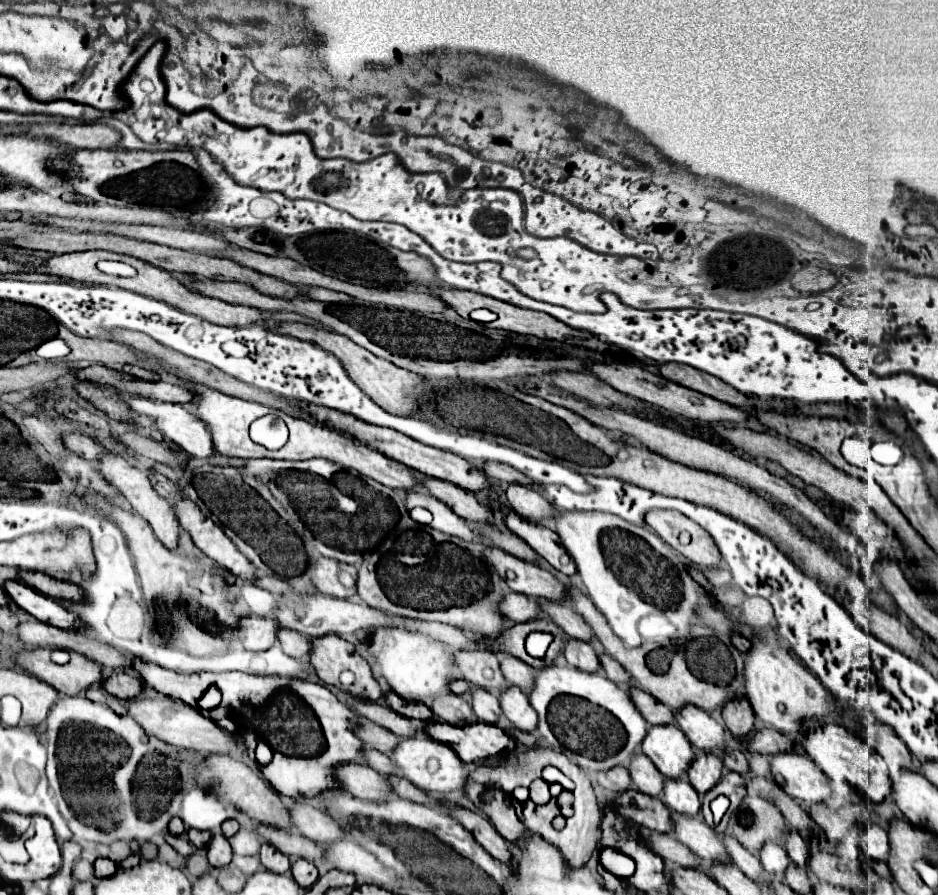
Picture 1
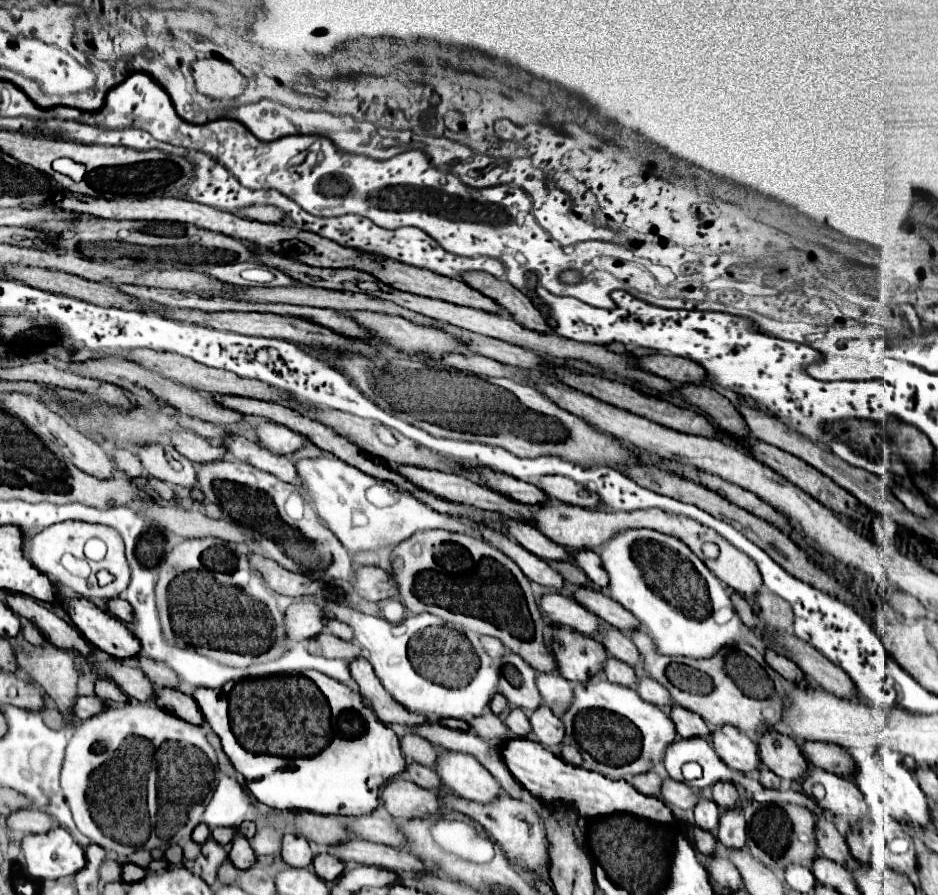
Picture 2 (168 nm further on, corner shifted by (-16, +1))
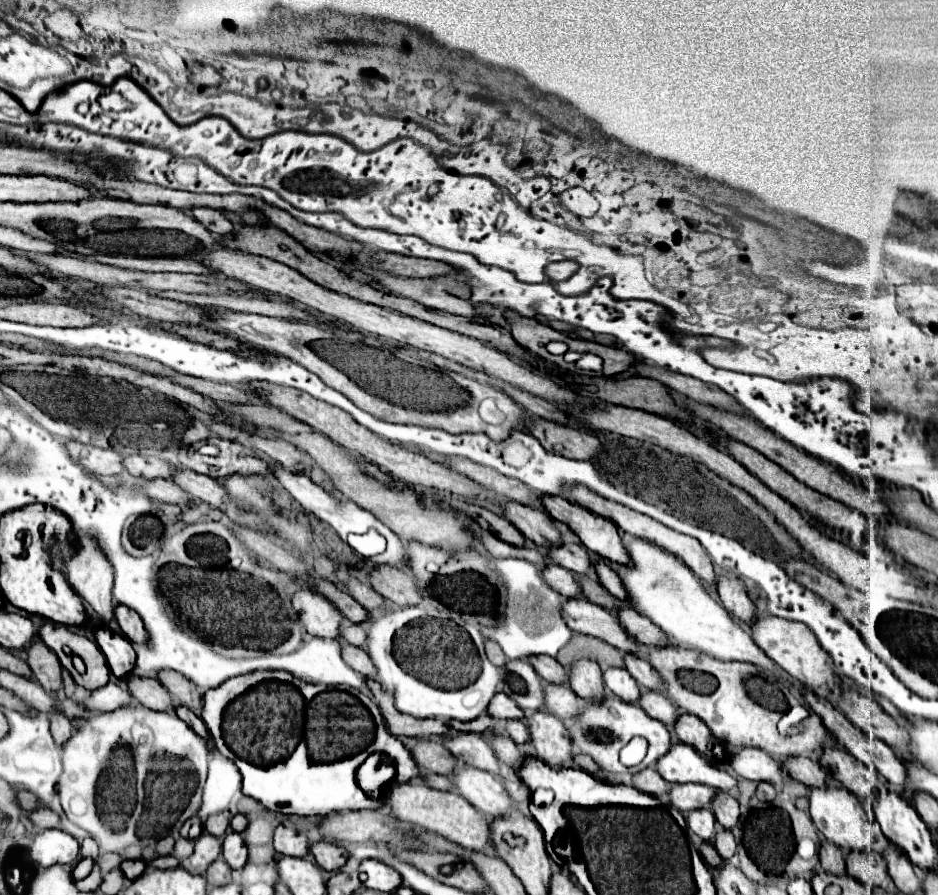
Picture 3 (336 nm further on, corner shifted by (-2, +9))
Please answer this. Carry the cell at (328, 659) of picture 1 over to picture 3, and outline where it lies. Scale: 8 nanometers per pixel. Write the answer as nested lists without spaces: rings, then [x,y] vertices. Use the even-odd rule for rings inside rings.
[[[366,679],[366,685],[370,687],[372,695],[376,697],[376,703],[378,703],[378,707],[384,715],[384,721],[386,721],[392,735],[406,735],[406,737],[420,737],[420,739],[426,739],[430,735],[438,735],[438,737],[448,735],[448,725],[444,721],[416,719],[416,717],[398,713],[398,709],[394,709],[392,697],[382,693],[382,689],[378,689],[378,683],[374,683],[372,679]]]

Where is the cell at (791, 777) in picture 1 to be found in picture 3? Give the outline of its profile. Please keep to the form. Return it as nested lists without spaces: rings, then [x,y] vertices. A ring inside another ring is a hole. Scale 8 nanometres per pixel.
[[[812,787],[810,789],[810,817],[814,825],[818,827],[820,835],[832,843],[836,843],[844,851],[854,851],[854,849],[870,849],[870,843],[864,841],[866,837],[866,827],[870,823],[868,811],[864,809],[862,801],[850,793],[844,787]]]

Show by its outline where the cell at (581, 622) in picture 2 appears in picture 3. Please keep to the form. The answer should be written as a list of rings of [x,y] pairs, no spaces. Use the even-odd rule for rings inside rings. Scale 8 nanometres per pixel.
[[[572,597],[572,599],[562,599],[562,617],[568,625],[570,631],[574,633],[584,633],[598,637],[614,647],[630,649],[632,653],[638,651],[638,645],[618,629],[618,621],[614,621],[614,613],[608,609],[590,603],[584,597]]]

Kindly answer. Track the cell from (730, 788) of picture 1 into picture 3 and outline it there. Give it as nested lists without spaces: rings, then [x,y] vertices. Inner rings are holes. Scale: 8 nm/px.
[[[720,829],[714,837],[714,847],[716,847],[716,851],[720,853],[722,859],[730,859],[734,855],[734,849],[736,849],[734,835],[728,829]]]

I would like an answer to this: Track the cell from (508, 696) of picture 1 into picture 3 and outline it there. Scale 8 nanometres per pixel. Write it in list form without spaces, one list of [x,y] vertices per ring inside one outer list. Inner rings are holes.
[[[534,711],[528,717],[528,731],[538,759],[546,761],[546,765],[564,767],[572,761],[570,737],[566,737],[566,727],[560,719],[546,711]]]

